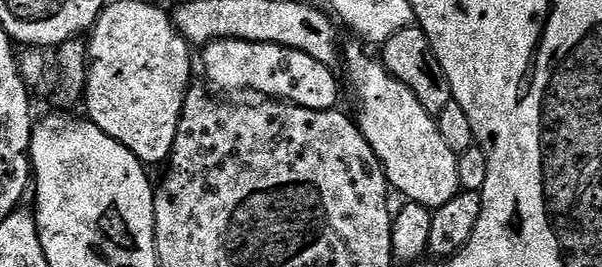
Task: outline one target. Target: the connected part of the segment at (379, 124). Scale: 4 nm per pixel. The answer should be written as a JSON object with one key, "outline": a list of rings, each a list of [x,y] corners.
{"outline":[[[353,45],[349,50],[344,50],[343,61],[349,64],[349,77],[357,88],[357,113],[355,120],[361,127],[361,134],[367,139],[367,143],[375,151],[375,155],[381,160],[390,186],[402,193],[405,201],[414,201],[420,205],[426,205],[428,209],[443,207],[443,203],[451,203],[455,195],[462,192],[459,183],[459,167],[457,166],[458,154],[443,139],[439,131],[434,114],[428,113],[419,103],[419,99],[401,82],[393,76],[384,64],[376,56],[368,57],[359,46]]]}

